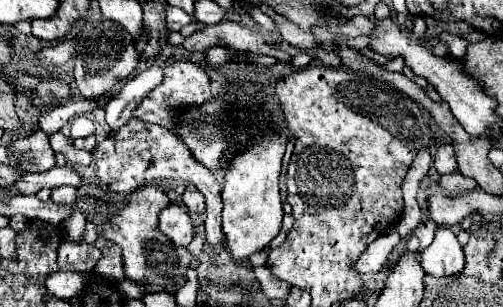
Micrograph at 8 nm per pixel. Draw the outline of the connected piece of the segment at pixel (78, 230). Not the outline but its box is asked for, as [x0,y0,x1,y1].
[63,212,87,242]

